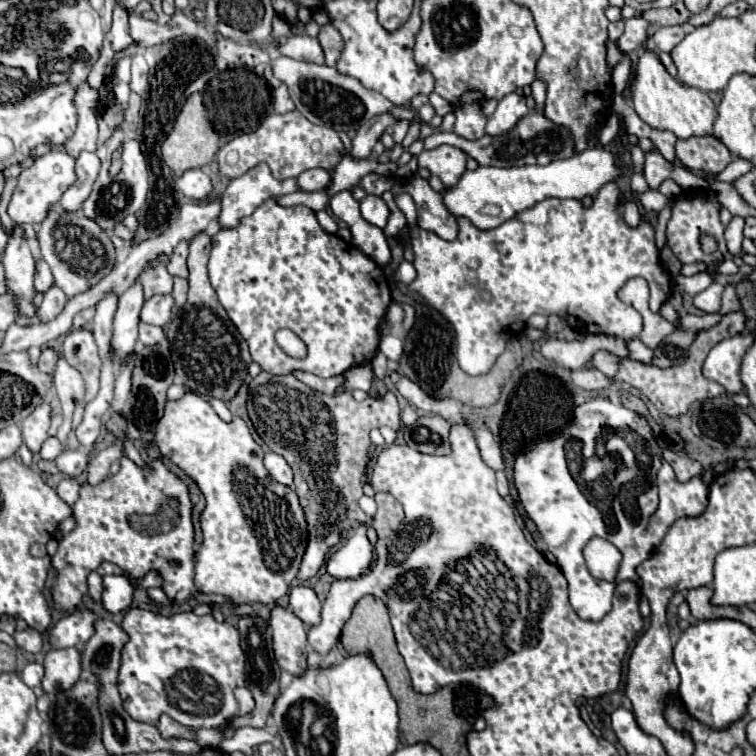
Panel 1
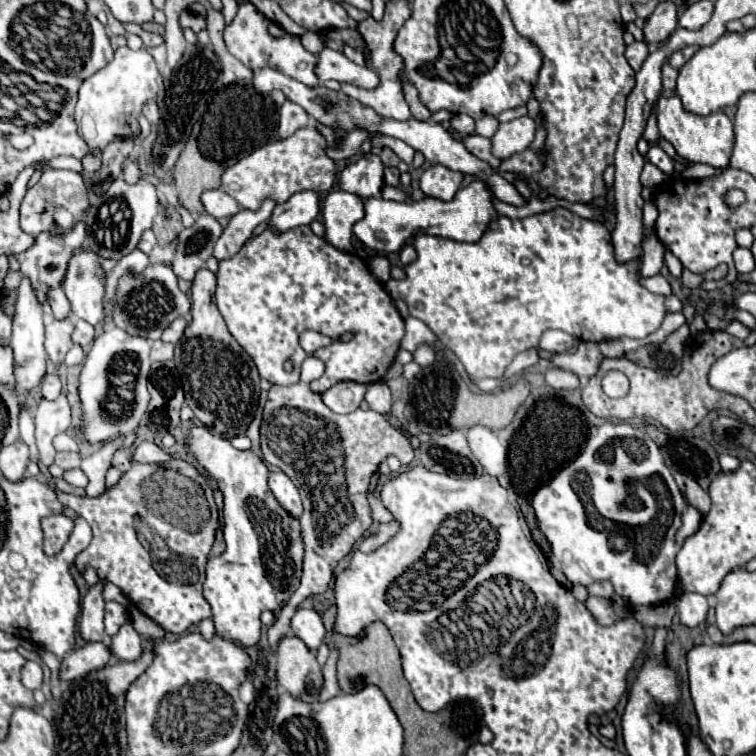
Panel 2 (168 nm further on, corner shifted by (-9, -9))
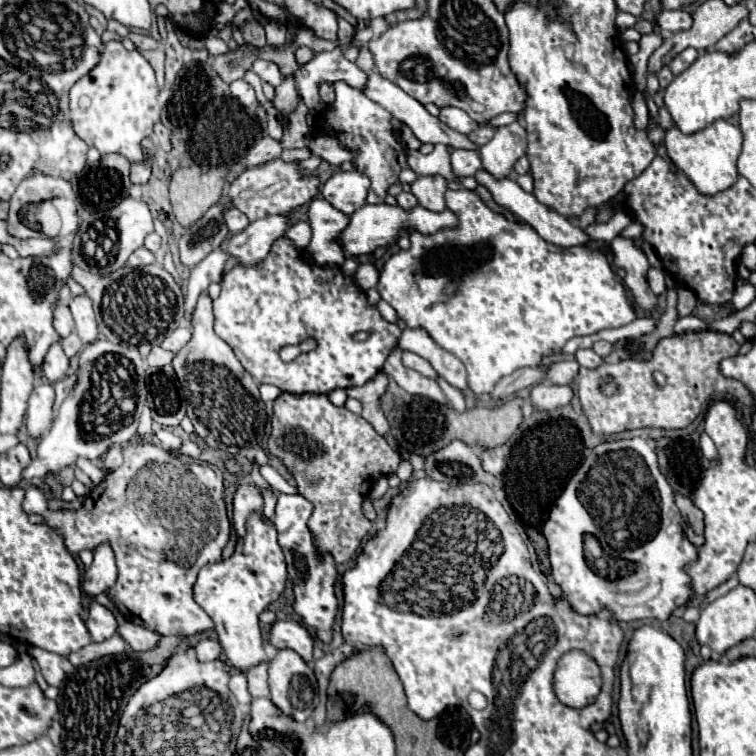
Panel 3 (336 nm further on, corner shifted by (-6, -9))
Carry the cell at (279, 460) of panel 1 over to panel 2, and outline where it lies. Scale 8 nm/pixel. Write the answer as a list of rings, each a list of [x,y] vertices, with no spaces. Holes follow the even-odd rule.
[[[273,472],[269,476],[269,488],[275,496],[275,500],[293,516],[293,518],[301,518],[303,514],[303,504],[301,504],[301,496],[297,492],[297,488],[293,486],[293,482],[289,480],[289,476],[285,472]]]

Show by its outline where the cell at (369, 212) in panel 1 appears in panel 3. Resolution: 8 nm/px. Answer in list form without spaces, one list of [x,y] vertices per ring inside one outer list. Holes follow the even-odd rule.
[[[364,204],[362,208],[358,208],[350,216],[350,224],[340,234],[340,242],[342,242],[346,256],[368,256],[368,254],[374,254],[376,248],[390,246],[392,242],[398,242],[398,238],[408,234],[410,230],[420,232],[420,234],[436,234],[438,230],[454,228],[454,226],[458,226],[458,218],[450,208],[446,208],[442,212],[432,212],[432,210],[426,210],[422,206],[414,206],[414,210],[402,210],[398,204],[396,206]]]

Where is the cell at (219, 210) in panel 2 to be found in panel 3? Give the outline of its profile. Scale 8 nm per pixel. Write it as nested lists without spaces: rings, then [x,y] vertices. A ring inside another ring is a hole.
[[[234,206],[224,210],[224,220],[226,220],[230,232],[234,232],[234,234],[236,234],[236,232],[242,232],[242,230],[248,226],[248,222],[250,222],[250,220],[248,220],[240,210],[236,210]]]

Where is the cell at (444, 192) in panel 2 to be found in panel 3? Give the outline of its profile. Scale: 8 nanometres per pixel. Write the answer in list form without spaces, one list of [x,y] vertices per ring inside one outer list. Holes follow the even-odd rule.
[[[420,176],[410,186],[418,204],[432,212],[442,212],[446,208],[446,202],[444,202],[446,188],[448,188],[448,182],[442,176]]]

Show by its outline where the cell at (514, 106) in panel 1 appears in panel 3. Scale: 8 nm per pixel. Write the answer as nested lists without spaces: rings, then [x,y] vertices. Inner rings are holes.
[[[520,122],[496,128],[494,138],[480,146],[480,158],[484,170],[494,178],[506,178],[514,174],[514,162],[526,154],[526,128]]]

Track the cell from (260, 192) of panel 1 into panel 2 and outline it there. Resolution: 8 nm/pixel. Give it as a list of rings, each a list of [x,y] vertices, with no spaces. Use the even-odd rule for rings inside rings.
[[[263,202],[257,212],[241,210],[239,214],[235,214],[235,216],[229,220],[227,228],[223,230],[221,238],[219,238],[217,244],[215,244],[213,256],[217,258],[217,262],[235,256],[235,254],[243,248],[243,244],[251,238],[253,230],[255,230],[261,222],[265,222],[265,220],[271,216],[273,208],[275,208],[273,202]]]

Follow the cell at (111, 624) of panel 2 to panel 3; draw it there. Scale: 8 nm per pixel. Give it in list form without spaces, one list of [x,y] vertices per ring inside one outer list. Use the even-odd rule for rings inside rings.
[[[92,602],[90,604],[90,614],[88,614],[88,620],[86,620],[86,628],[92,634],[94,642],[102,642],[102,640],[112,638],[116,634],[118,624],[116,624],[114,614],[106,606],[102,606],[98,602]]]

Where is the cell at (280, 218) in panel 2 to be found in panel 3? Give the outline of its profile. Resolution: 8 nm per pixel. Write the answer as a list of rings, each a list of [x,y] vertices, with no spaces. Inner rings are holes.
[[[290,214],[262,218],[262,220],[250,222],[246,230],[226,240],[224,248],[230,252],[230,256],[238,258],[240,264],[252,266],[266,258],[274,240],[284,236],[288,228],[290,228]]]

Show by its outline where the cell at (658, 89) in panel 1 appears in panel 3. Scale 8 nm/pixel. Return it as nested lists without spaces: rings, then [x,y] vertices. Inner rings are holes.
[[[714,120],[710,126],[694,132],[694,134],[682,134],[678,126],[672,126],[666,130],[666,148],[670,160],[680,168],[702,194],[716,194],[720,190],[730,188],[736,178],[736,160],[742,150],[742,132],[738,126],[730,124],[728,120]]]

